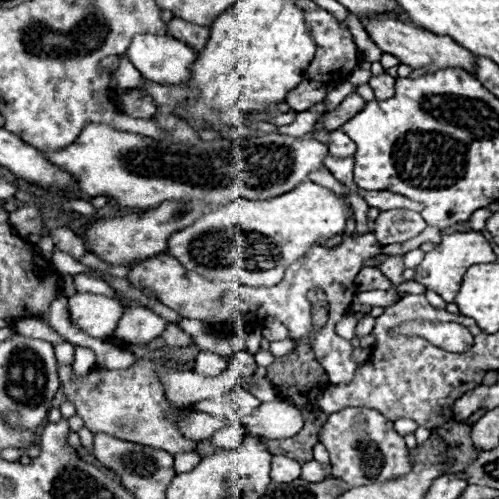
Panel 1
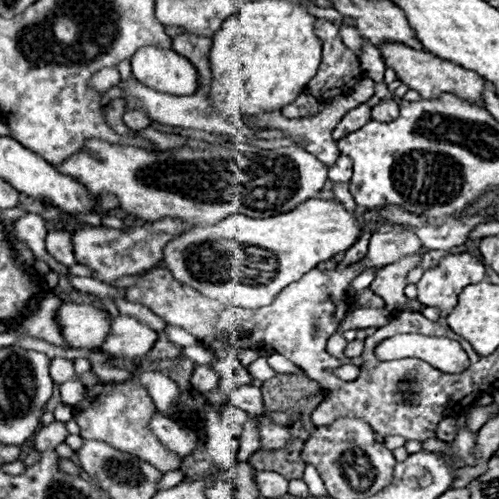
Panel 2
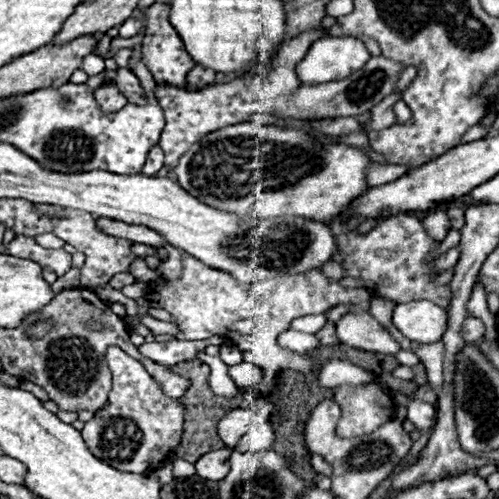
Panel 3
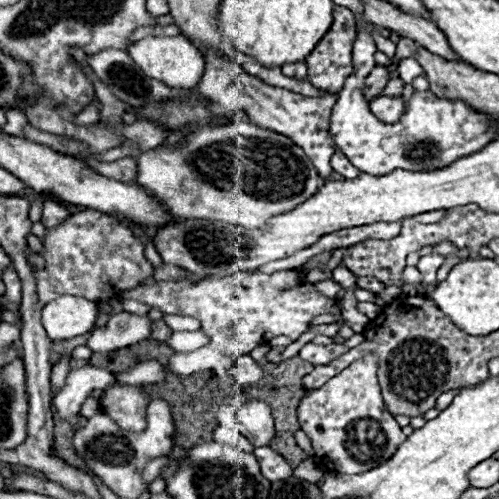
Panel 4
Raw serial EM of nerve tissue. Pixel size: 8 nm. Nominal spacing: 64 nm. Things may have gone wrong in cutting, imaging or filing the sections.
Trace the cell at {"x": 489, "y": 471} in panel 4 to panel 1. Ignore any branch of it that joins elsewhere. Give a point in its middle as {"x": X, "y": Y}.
{"x": 445, "y": 490}

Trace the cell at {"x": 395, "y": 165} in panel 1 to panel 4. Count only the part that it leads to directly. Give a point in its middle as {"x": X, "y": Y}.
{"x": 434, "y": 133}

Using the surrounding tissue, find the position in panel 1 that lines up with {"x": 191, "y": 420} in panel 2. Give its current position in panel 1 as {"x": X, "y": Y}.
{"x": 198, "y": 407}

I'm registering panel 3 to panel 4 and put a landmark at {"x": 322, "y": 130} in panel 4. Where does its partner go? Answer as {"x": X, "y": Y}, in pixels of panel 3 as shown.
{"x": 173, "y": 128}

